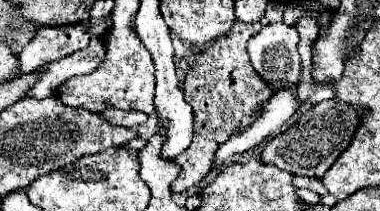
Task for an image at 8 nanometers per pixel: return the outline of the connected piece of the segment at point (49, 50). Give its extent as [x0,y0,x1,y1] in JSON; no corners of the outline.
[16,18,110,74]

